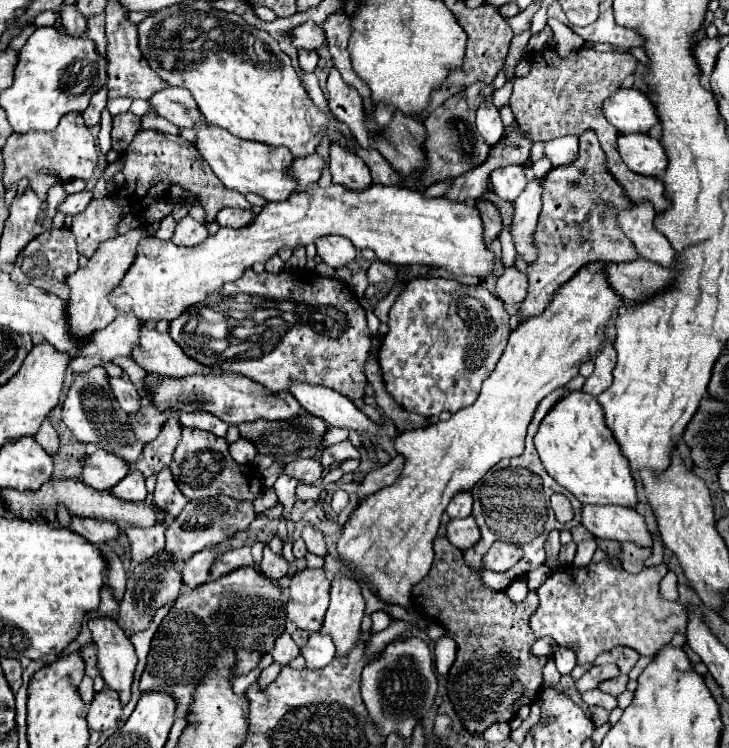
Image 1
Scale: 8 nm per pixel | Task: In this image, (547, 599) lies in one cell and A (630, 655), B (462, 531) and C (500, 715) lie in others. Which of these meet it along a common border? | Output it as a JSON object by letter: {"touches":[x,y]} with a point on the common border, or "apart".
{"A":{"touches":[619,645]},"B":"apart","C":{"touches":[532,614]}}

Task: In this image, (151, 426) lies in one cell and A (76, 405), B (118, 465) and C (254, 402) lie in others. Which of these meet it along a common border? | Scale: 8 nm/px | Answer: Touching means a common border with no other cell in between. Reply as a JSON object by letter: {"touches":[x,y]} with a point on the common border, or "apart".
{"A":{"touches":[135,431]},"B":"apart","C":{"touches":[159,407]}}

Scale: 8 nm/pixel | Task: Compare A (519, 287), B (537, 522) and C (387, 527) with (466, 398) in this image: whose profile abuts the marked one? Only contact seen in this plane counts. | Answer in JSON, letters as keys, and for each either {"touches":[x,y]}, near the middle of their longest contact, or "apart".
{"A":{"touches":[502,301]},"B":"apart","C":{"touches":[487,377]}}

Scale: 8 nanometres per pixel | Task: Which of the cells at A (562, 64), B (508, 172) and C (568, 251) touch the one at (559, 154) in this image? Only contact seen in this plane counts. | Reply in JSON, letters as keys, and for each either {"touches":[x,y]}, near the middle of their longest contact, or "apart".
{"A":{"touches":[562,135]},"B":"apart","C":{"touches":[571,161]}}

